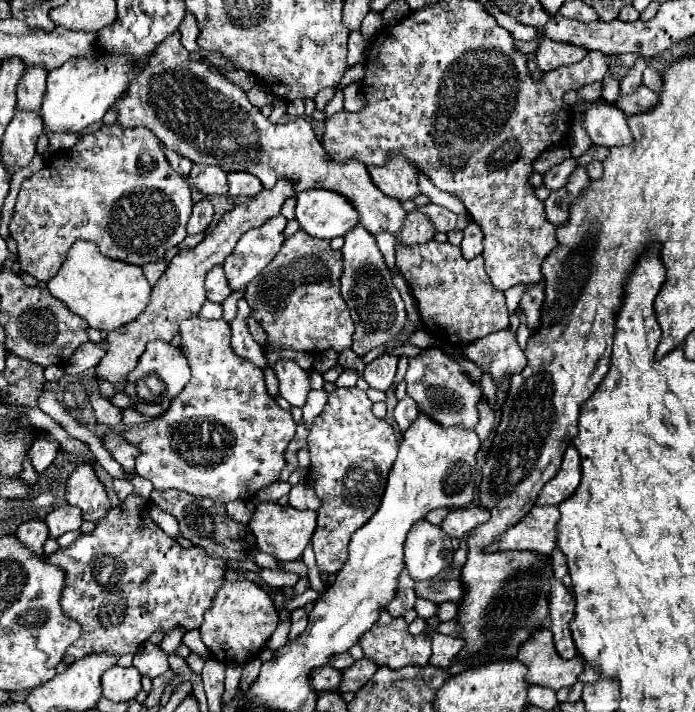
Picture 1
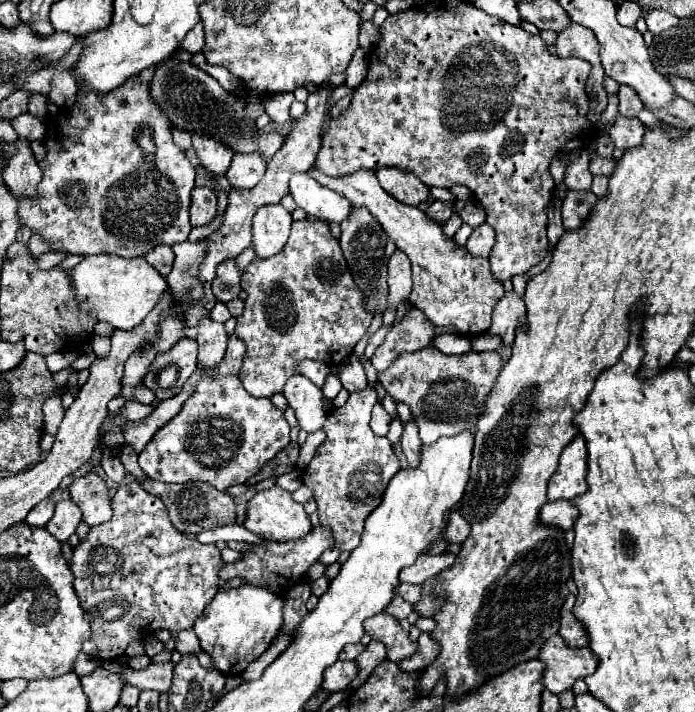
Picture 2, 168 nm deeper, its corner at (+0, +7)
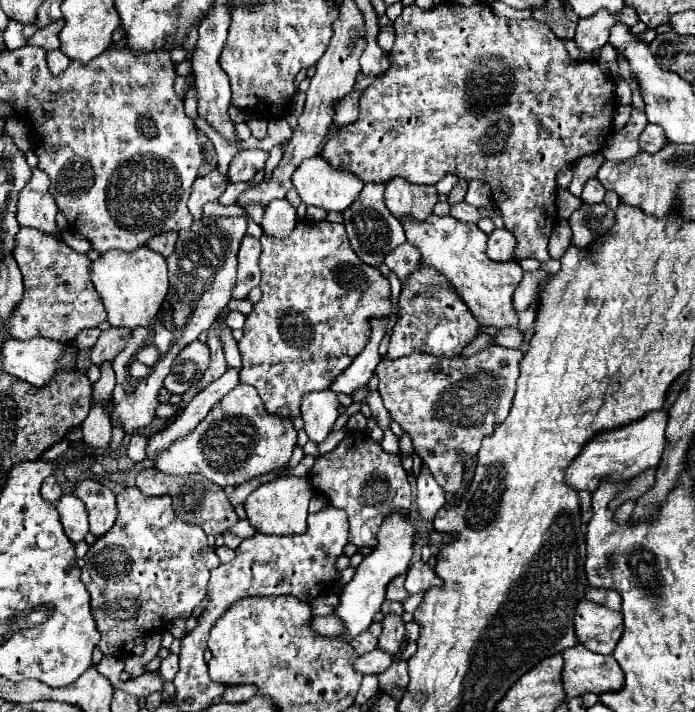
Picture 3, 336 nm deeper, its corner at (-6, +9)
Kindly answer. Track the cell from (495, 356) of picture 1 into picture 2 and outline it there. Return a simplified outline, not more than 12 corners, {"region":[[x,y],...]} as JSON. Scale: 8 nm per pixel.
{"region":[[514,291],[494,307],[488,335],[512,345],[526,323],[524,301]]}

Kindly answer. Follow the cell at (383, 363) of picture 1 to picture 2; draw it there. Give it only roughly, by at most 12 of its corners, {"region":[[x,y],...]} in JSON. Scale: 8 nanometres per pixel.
{"region":[[418,309],[372,355],[378,373],[400,353],[430,347],[434,325]]}

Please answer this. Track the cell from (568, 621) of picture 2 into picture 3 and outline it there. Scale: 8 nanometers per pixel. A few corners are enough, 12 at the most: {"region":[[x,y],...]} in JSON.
{"region":[[578,603],[578,641],[612,653],[624,631],[620,611]]}

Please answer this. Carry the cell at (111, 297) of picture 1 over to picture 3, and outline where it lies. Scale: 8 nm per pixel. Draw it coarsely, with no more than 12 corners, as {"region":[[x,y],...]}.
{"region":[[106,251],[92,283],[112,327],[148,327],[168,293],[166,259]]}

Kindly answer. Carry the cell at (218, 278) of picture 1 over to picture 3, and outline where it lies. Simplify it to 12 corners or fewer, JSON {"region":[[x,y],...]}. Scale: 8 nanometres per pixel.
{"region":[[246,235],[238,251],[234,299],[260,283],[260,241]]}

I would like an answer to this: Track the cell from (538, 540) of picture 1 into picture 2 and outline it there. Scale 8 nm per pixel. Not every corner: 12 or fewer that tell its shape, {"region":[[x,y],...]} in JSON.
{"region":[[568,501],[540,509],[538,521],[570,531],[578,509]]}

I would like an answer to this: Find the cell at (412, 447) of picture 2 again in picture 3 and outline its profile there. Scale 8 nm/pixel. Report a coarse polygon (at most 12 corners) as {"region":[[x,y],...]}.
{"region":[[422,467],[416,483],[418,513],[434,521],[446,491]]}

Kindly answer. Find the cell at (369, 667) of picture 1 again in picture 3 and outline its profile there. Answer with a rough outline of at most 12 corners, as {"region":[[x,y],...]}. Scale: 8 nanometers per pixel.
{"region":[[400,615],[384,617],[378,647],[396,655],[404,641]]}

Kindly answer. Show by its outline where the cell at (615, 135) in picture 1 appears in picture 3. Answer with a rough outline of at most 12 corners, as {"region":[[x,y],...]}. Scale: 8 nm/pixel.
{"region":[[646,125],[640,149],[658,153],[668,143],[662,127]]}

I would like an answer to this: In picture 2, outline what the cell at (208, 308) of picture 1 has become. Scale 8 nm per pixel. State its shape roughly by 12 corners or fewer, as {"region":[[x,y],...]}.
{"region":[[218,301],[210,311],[212,321],[230,319],[226,303]]}

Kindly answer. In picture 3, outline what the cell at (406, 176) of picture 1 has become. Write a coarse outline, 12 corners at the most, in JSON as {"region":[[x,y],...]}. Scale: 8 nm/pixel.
{"region":[[386,183],[384,199],[396,219],[426,221],[438,203],[434,185]]}

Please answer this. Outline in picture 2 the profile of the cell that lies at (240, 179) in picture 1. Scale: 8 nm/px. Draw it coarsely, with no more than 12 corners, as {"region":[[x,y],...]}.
{"region":[[236,153],[226,179],[252,189],[266,165],[256,153]]}

